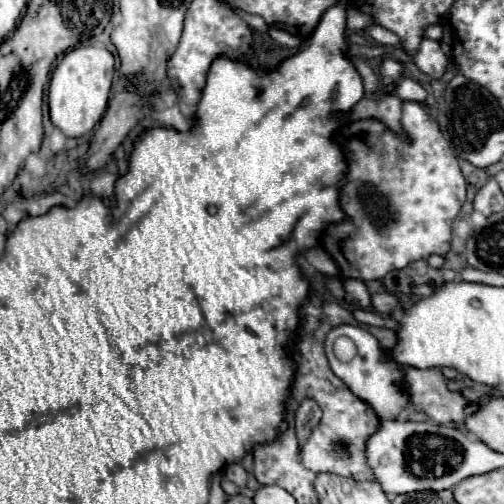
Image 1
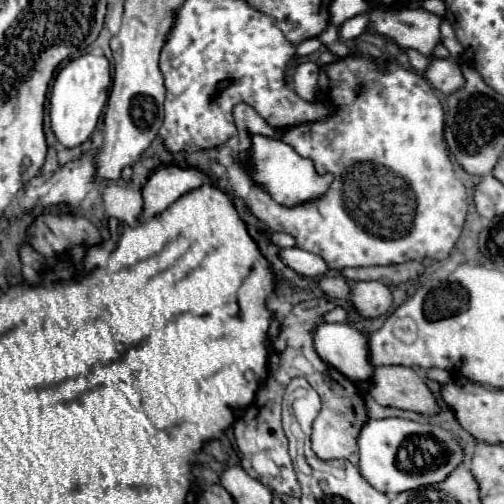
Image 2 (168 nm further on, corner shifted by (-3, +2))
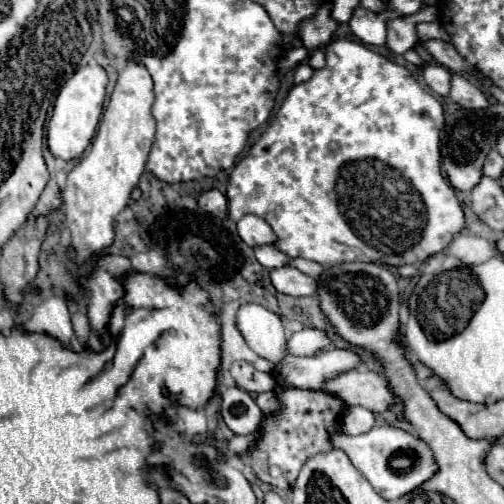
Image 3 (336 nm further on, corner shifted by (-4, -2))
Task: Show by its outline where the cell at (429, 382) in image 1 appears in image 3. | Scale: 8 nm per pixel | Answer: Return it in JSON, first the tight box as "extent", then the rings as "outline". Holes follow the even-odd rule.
{"extent":[323,372,395,414],"outline":[[[345,372],[335,380],[323,386],[325,392],[339,396],[347,406],[363,406],[373,414],[385,412],[391,402],[395,402],[395,394],[389,388],[389,380],[381,372]]]}

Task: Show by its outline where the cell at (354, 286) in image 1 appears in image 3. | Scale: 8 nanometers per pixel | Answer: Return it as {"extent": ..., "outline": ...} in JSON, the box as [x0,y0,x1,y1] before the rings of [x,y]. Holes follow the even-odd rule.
{"extent":[271,268,317,296],"outline":[[[277,268],[271,270],[273,286],[289,296],[313,296],[317,294],[317,280],[311,276],[305,276],[303,272],[297,272],[297,268]]]}

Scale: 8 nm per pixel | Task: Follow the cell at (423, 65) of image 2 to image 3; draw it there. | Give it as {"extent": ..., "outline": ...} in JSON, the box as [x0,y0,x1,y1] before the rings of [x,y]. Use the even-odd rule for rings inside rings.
{"extent":[423,64,451,96],"outline":[[[429,64],[423,68],[423,78],[425,84],[437,92],[439,96],[447,96],[449,94],[449,80],[451,80],[451,72],[441,66],[441,64]]]}

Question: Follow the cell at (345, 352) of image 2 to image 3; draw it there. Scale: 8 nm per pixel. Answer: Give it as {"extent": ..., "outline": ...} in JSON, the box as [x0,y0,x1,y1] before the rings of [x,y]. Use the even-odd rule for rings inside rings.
{"extent":[287,328,331,356],"outline":[[[305,328],[295,332],[287,340],[287,350],[293,356],[315,356],[317,352],[323,352],[331,344],[327,332],[319,328]]]}

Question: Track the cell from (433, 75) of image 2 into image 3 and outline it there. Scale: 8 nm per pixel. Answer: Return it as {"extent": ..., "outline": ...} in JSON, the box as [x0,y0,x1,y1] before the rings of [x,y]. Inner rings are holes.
{"extent":[449,74,489,110],"outline":[[[451,74],[451,90],[449,90],[449,98],[457,104],[461,104],[463,108],[475,108],[475,110],[483,110],[489,106],[487,96],[481,92],[481,88],[465,78],[463,74]]]}

